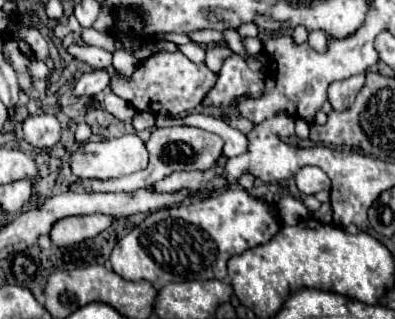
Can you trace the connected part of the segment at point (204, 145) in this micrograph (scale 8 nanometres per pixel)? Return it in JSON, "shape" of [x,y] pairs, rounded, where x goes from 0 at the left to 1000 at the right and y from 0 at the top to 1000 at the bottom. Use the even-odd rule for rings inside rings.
{"shape":[[[410,398],[385,417],[385,429],[370,442],[370,467],[380,480],[380,511],[370,530],[304,555],[304,561],[273,561],[273,567],[243,567],[223,561],[208,580],[182,580],[182,592],[223,592],[223,599],[344,599],[359,586],[390,586],[395,567],[425,555],[425,542],[446,536],[516,536],[547,517],[547,505],[567,486],[567,436],[547,417],[501,404],[501,398]]]}

